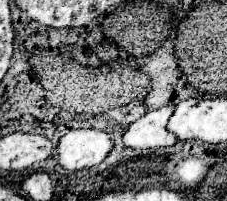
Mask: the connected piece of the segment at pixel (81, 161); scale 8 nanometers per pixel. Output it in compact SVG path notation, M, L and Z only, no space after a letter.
M68 130L58 140L58 162L66 170L82 170L100 164L112 150L112 138L100 130Z

